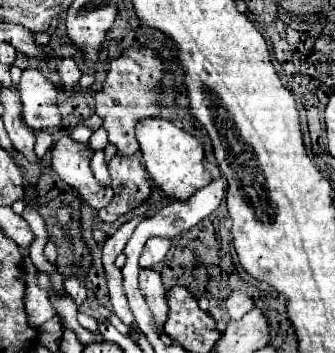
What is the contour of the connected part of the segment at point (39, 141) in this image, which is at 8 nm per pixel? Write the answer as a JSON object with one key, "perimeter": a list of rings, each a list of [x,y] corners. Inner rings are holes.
{"perimeter":[[[40,131],[40,133],[36,133],[36,149],[34,149],[34,151],[36,151],[38,157],[44,157],[44,153],[52,149],[52,145],[54,145],[54,137],[52,137],[52,133],[48,133],[48,131]]]}

